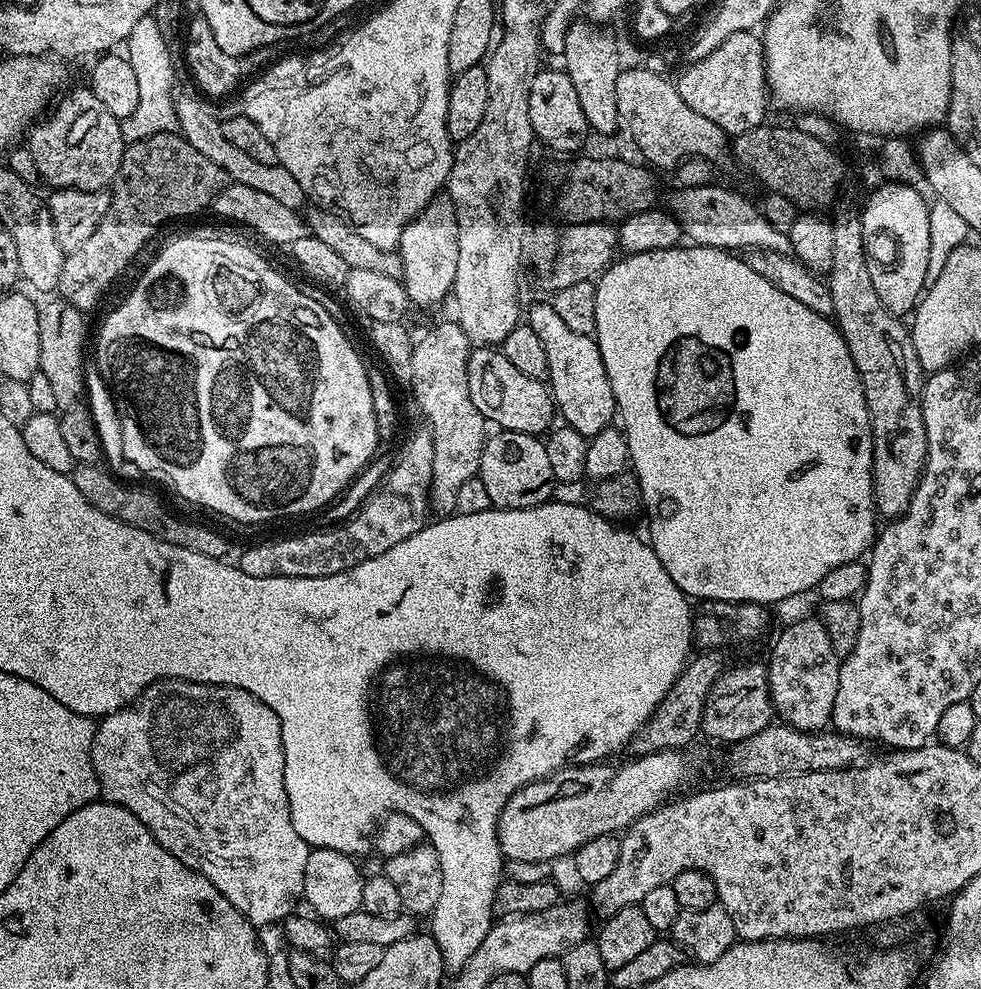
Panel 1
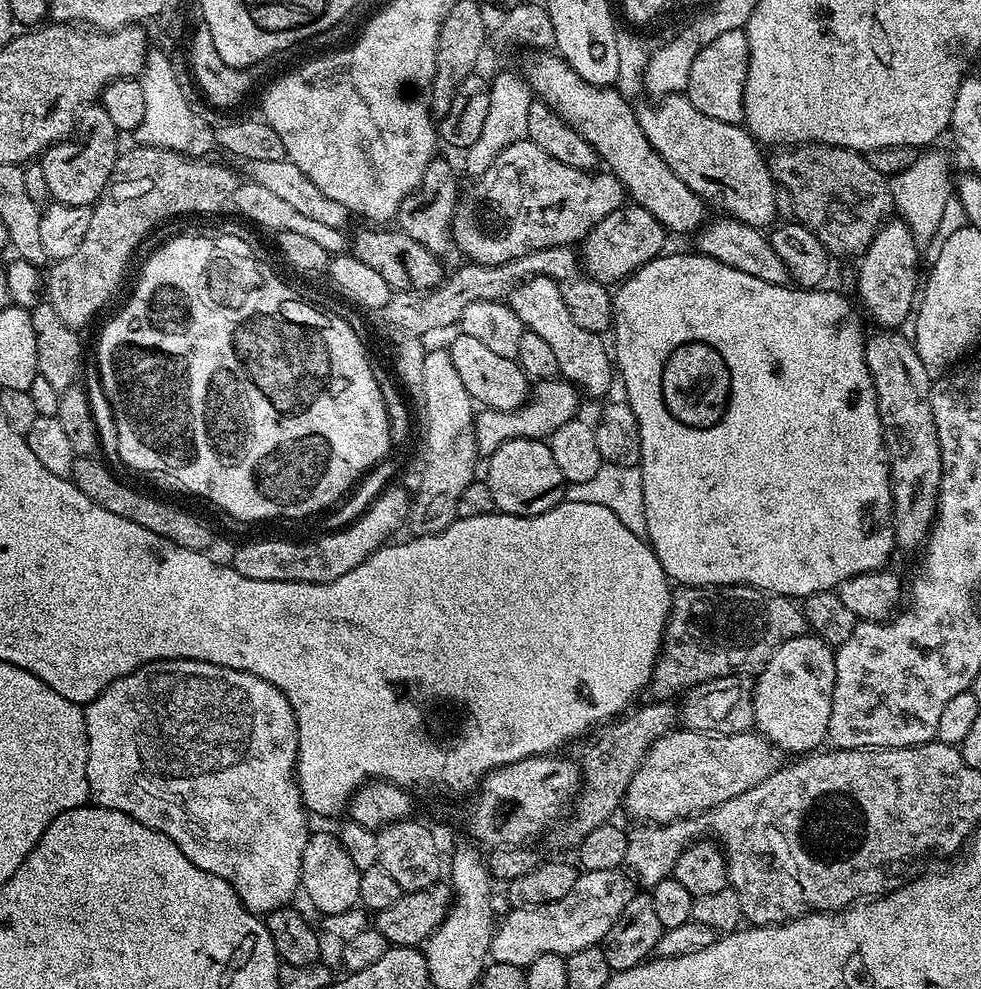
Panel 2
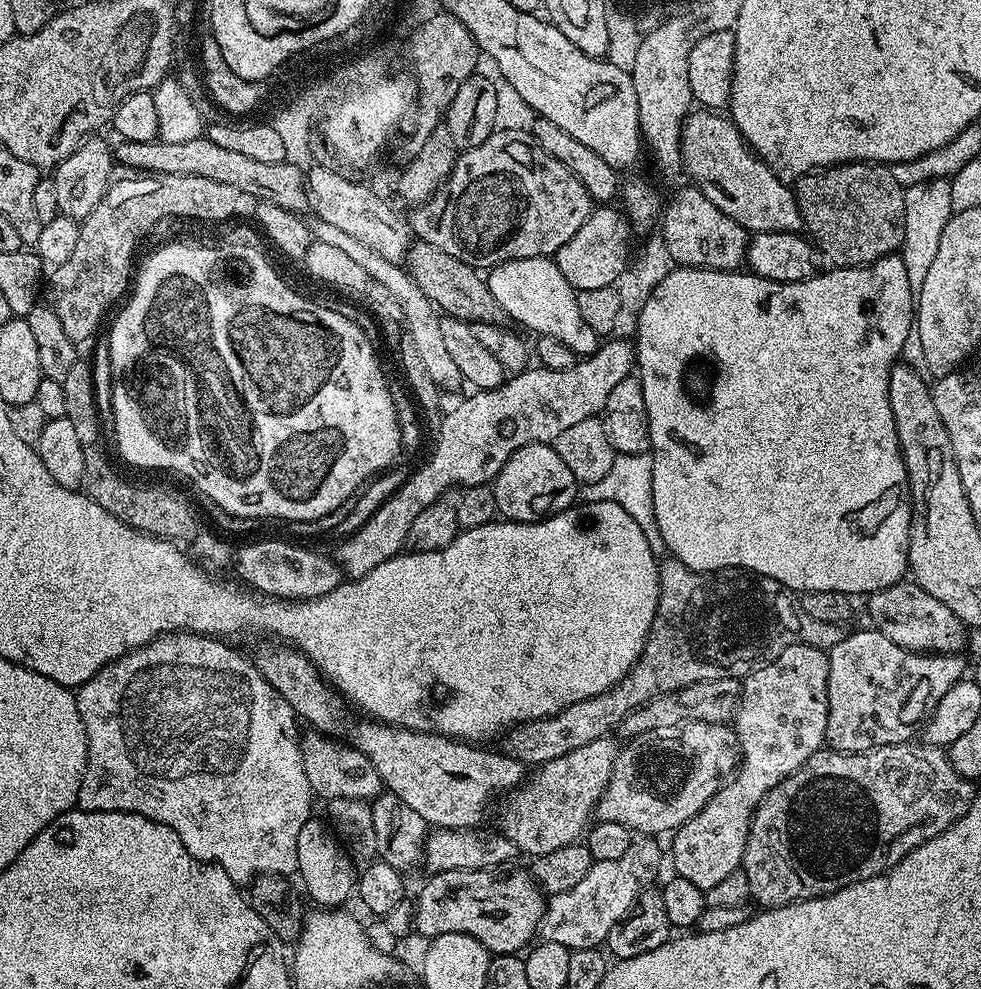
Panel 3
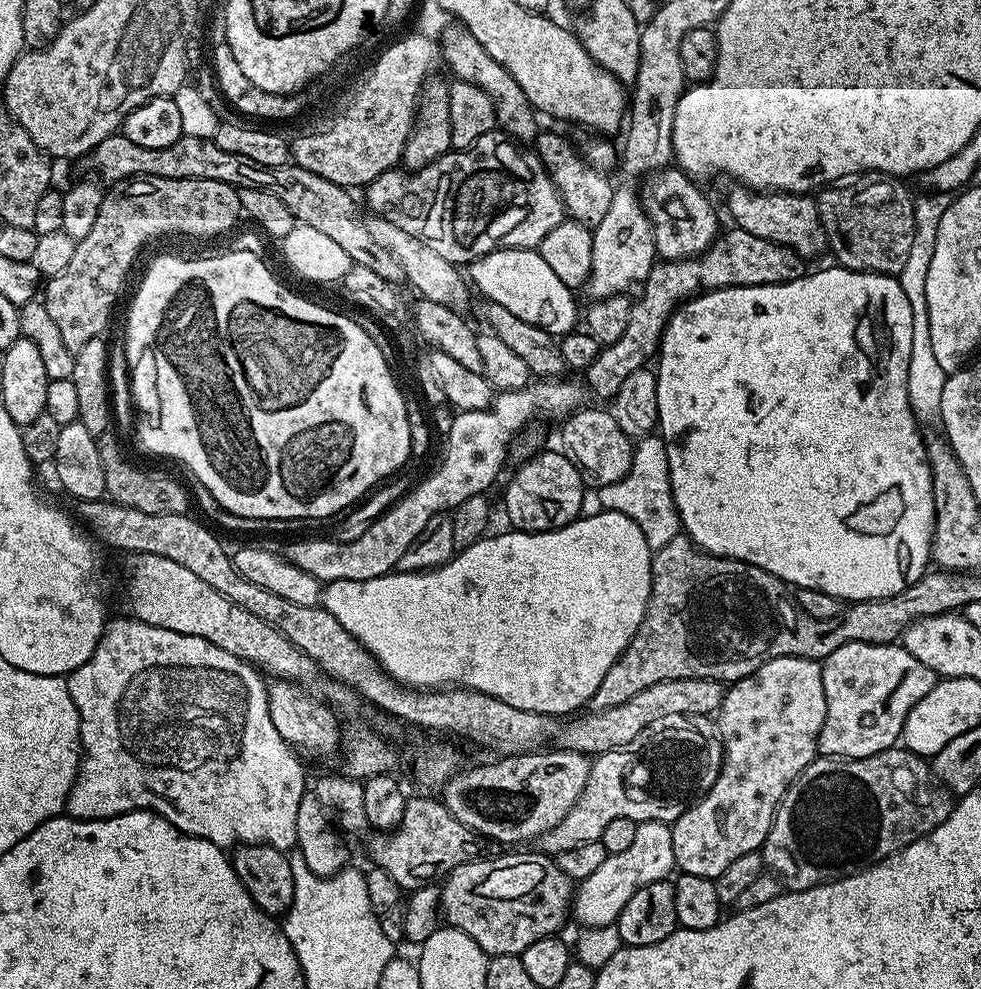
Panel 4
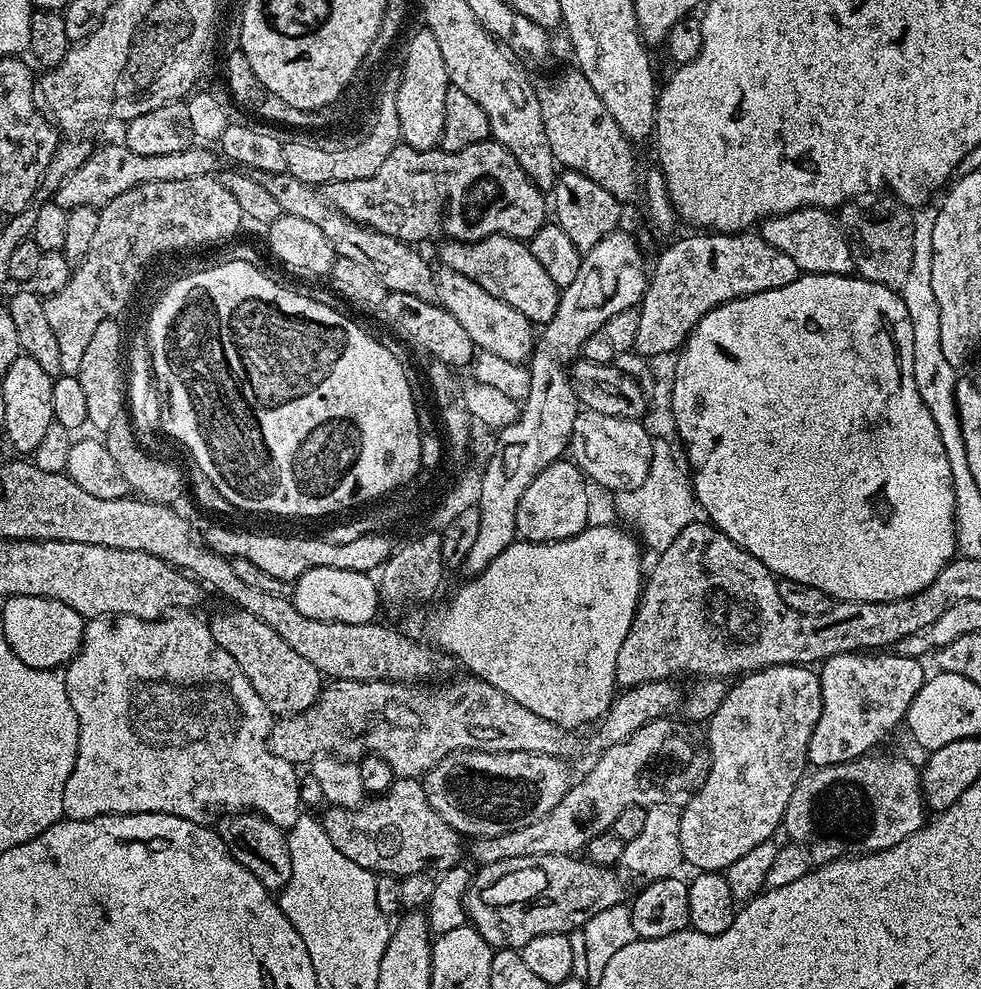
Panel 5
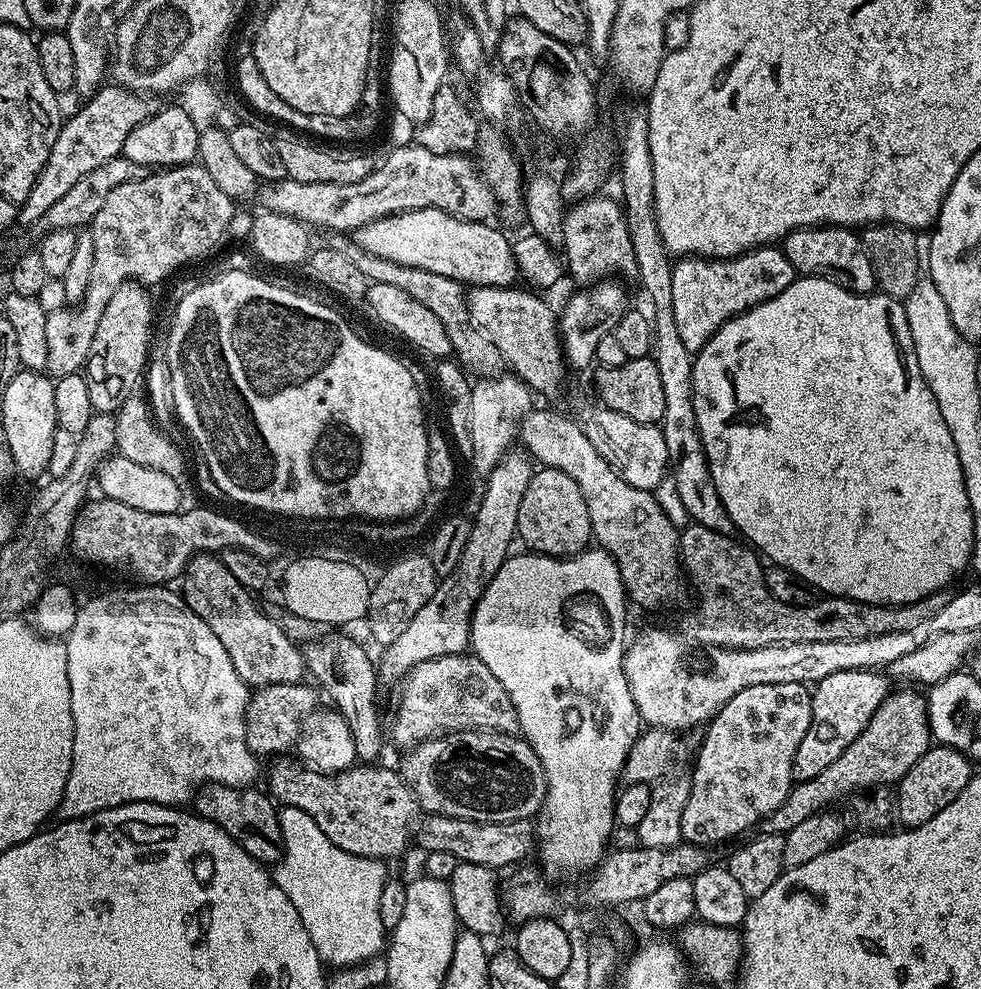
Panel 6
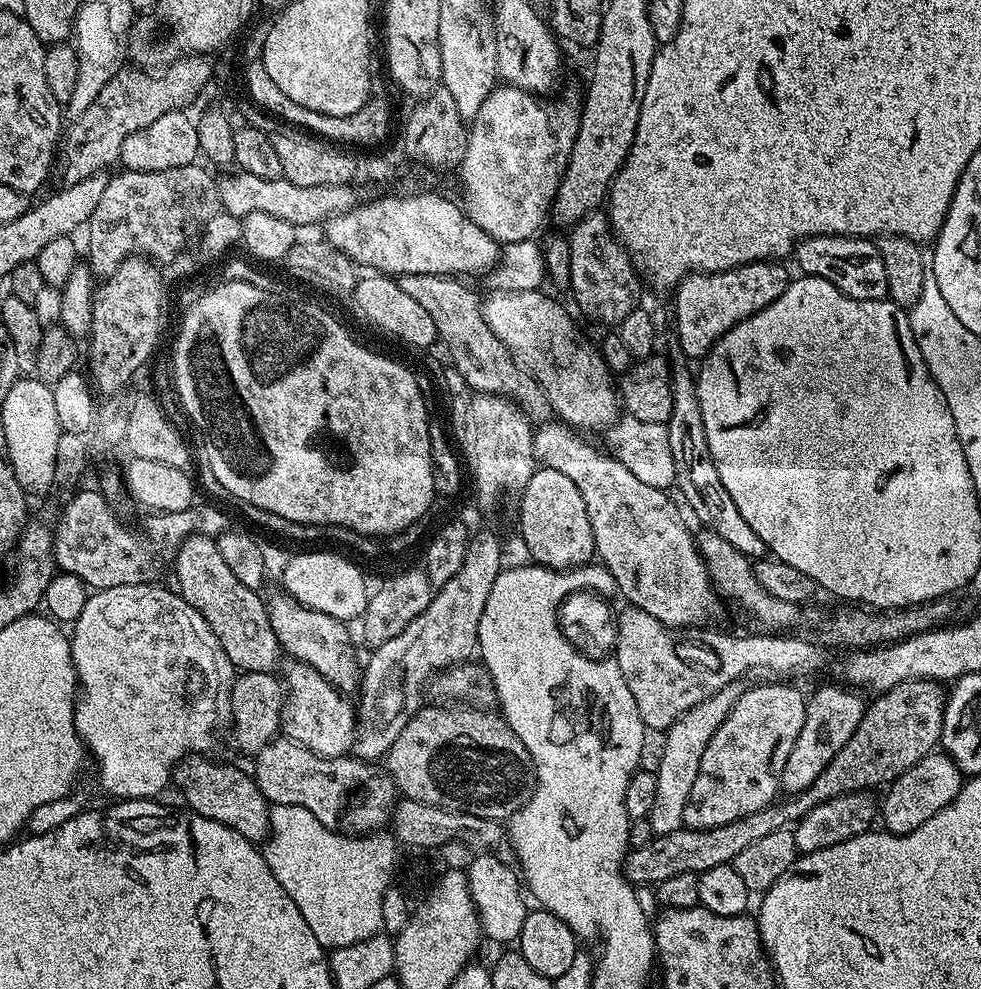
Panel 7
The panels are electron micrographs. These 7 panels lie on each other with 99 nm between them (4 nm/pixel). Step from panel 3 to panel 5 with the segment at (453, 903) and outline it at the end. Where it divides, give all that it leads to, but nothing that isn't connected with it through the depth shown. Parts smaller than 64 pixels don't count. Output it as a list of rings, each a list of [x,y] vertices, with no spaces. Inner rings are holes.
[[[538,854],[479,865],[464,895],[467,919],[493,949],[519,950],[538,934],[575,933],[575,928],[583,929],[594,914],[625,903],[624,880],[615,867],[593,864],[587,858],[576,859],[580,858]]]

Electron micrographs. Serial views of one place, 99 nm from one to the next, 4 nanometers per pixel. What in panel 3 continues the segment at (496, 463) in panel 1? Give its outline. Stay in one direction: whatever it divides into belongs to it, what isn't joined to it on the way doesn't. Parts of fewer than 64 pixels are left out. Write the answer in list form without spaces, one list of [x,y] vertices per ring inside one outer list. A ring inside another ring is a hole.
[[[527,444],[514,450],[491,485],[497,513],[505,521],[518,524],[549,520],[551,516],[573,507],[578,500],[578,482],[552,444]]]

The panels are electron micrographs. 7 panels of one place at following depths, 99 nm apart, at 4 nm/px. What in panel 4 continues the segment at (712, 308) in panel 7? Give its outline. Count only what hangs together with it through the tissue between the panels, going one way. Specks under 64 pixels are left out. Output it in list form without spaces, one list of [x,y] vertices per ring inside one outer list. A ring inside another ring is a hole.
[[[729,228],[728,233],[725,231],[719,235],[715,243],[700,256],[692,256],[689,260],[653,263],[650,274],[639,289],[640,297],[635,297],[630,310],[630,322],[626,322],[622,338],[613,344],[603,345],[598,358],[594,358],[592,365],[586,369],[588,384],[598,399],[611,401],[618,394],[622,382],[634,370],[645,367],[657,355],[664,327],[668,325],[672,313],[684,301],[699,296],[701,292],[712,292],[715,288],[785,284],[806,275],[805,257],[799,256],[794,250],[781,244],[766,242],[766,238],[754,238],[754,234],[741,228]]]

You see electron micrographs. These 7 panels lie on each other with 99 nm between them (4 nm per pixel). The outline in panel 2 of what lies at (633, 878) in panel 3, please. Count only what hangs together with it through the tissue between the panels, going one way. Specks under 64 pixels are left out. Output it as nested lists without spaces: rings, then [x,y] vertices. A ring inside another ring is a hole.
[[[621,869],[581,871],[570,894],[537,908],[512,908],[504,921],[495,925],[491,959],[498,964],[527,968],[541,952],[567,958],[578,950],[595,948],[603,943],[626,903],[636,894],[635,881]]]

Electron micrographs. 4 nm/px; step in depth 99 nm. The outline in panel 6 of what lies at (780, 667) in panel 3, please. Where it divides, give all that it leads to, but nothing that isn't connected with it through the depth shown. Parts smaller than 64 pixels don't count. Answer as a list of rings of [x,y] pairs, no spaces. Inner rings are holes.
[[[782,682],[774,686],[750,686],[734,694],[703,729],[704,741],[696,756],[696,769],[690,775],[690,798],[686,810],[682,810],[681,837],[689,844],[713,846],[735,836],[743,837],[747,828],[755,829],[764,817],[778,810],[794,787],[794,754],[806,730],[810,730],[811,717],[812,694],[803,684]]]

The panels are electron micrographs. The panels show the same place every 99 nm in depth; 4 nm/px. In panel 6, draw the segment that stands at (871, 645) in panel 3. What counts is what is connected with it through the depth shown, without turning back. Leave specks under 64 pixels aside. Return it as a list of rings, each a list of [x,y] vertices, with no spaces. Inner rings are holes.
[[[842,670],[838,674],[830,674],[830,678],[822,678],[822,682],[814,685],[811,689],[810,730],[806,730],[792,763],[792,775],[797,781],[814,778],[822,774],[830,762],[838,762],[846,746],[850,746],[858,734],[866,730],[870,718],[874,718],[874,710],[878,710],[878,706],[882,706],[887,698],[890,691],[887,679],[889,677],[880,670]]]

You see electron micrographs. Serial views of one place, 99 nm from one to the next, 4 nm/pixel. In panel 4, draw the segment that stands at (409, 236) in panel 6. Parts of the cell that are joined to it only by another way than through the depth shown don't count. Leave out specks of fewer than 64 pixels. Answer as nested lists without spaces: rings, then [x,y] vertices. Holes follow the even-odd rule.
[[[499,248],[467,265],[466,276],[471,287],[475,291],[477,288],[487,303],[506,306],[506,310],[522,318],[522,322],[547,328],[553,337],[565,336],[577,327],[578,312],[576,316],[573,289],[568,288],[566,282],[554,274],[554,270],[550,270],[539,251],[530,248]]]

